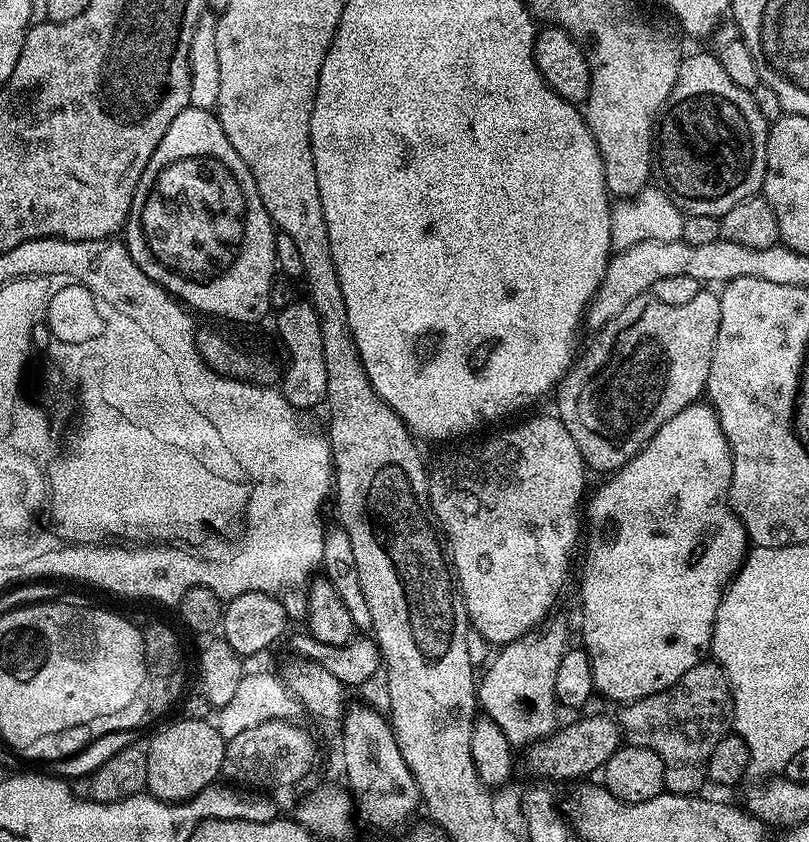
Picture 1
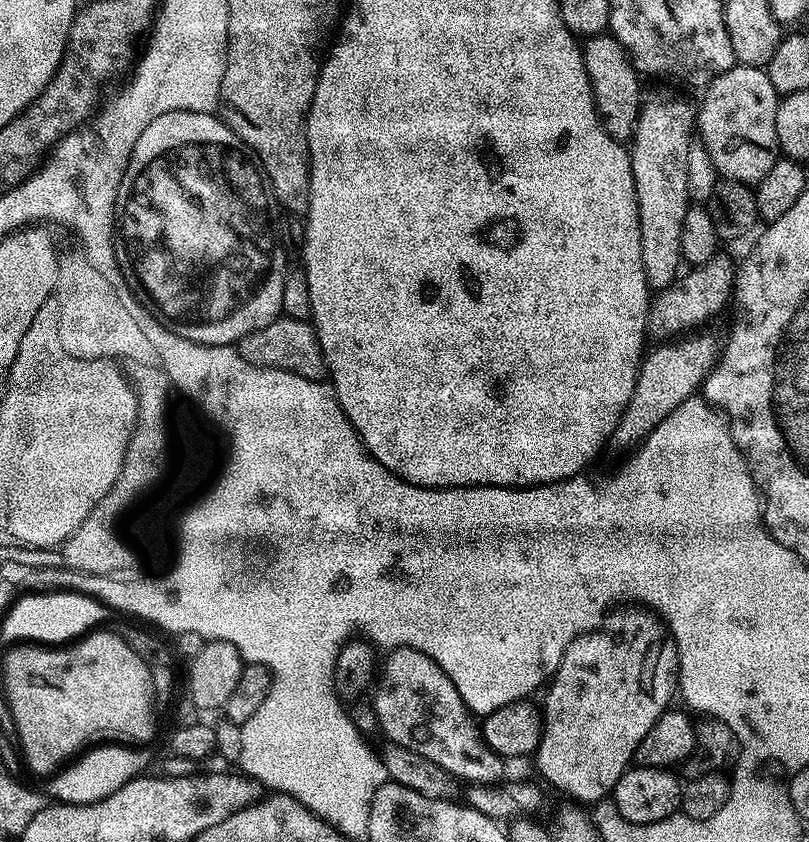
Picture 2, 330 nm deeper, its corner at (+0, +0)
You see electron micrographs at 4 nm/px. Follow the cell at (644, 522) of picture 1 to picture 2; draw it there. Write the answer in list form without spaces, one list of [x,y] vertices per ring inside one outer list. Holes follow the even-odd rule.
[[[620,610],[615,613],[616,617],[609,619],[606,626],[599,630],[588,633],[587,636],[579,636],[574,638],[574,642],[570,642],[570,646],[566,646],[566,650],[562,654],[562,662],[558,666],[558,670],[552,675],[550,683],[547,685],[546,691],[543,693],[544,704],[542,703],[542,719],[544,729],[540,735],[540,744],[536,747],[534,753],[534,761],[536,760],[536,768],[540,771],[539,779],[545,785],[549,784],[552,788],[557,788],[560,792],[565,792],[572,800],[581,800],[582,803],[588,804],[584,806],[592,806],[597,802],[611,797],[612,791],[616,789],[618,778],[622,778],[622,774],[627,772],[630,765],[635,761],[636,751],[642,742],[642,738],[646,738],[646,734],[650,734],[650,726],[654,726],[654,722],[658,722],[658,718],[666,711],[674,700],[674,693],[678,688],[678,665],[676,662],[676,645],[672,643],[669,633],[666,631],[663,623],[655,615],[646,610],[636,610],[640,612],[628,612],[632,610]]]

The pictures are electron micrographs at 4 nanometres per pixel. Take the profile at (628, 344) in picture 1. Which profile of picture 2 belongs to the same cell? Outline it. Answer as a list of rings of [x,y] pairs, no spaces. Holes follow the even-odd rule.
[[[721,250],[710,258],[710,262],[689,267],[677,279],[675,284],[669,288],[657,291],[650,304],[650,324],[653,329],[664,334],[680,334],[685,330],[692,330],[705,325],[710,316],[716,315],[722,308],[726,307],[734,296],[734,285],[736,282],[737,265]],[[685,275],[685,276],[684,276]]]

